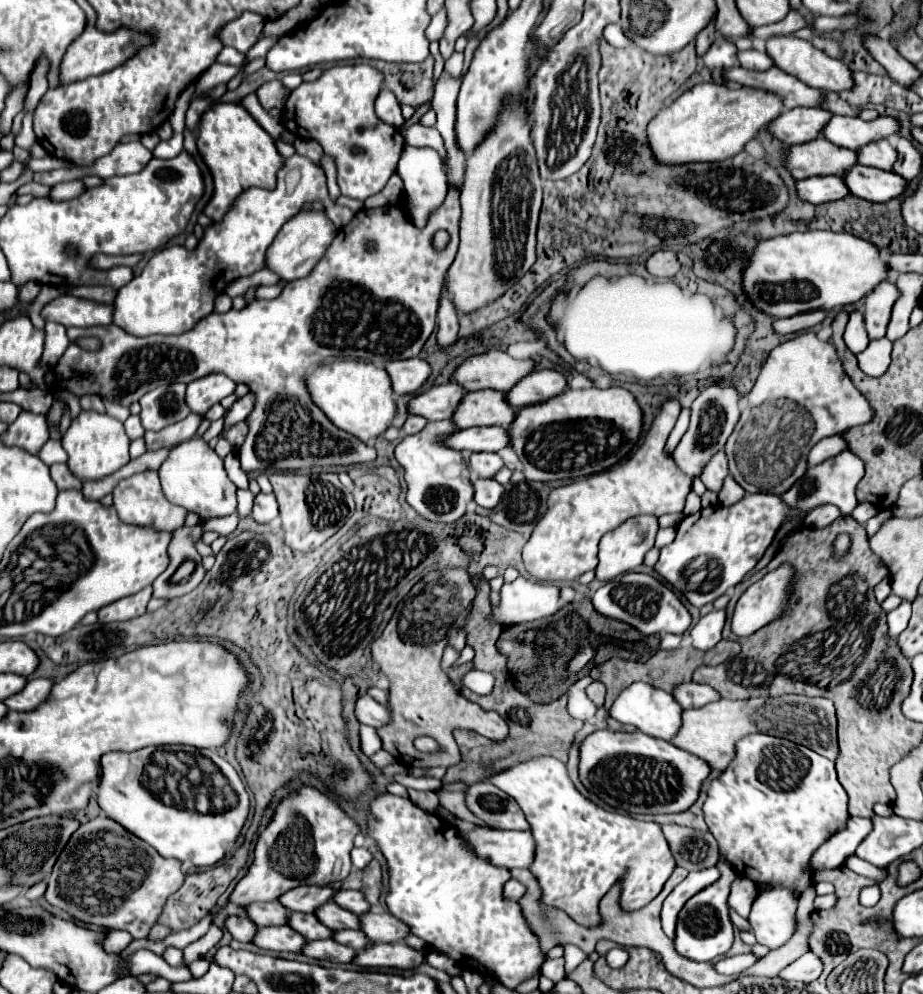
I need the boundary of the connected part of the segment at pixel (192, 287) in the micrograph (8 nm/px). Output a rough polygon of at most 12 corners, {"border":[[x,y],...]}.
{"border":[[296,154],[276,190],[250,188],[194,252],[166,246],[118,290],[114,324],[178,336],[212,314],[302,204],[328,198]]}

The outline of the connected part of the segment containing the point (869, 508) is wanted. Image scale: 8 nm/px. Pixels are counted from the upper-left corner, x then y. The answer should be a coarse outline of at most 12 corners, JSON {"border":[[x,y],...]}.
{"border":[[858,504],[852,518],[858,524],[866,524],[878,514],[872,504]]}

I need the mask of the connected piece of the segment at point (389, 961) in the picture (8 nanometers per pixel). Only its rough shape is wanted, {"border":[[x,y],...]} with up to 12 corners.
{"border":[[372,944],[354,964],[414,970],[426,956],[406,944]]}

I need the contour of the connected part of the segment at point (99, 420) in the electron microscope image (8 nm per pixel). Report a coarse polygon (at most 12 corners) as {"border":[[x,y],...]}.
{"border":[[82,410],[62,446],[80,480],[128,464],[124,424]]}

